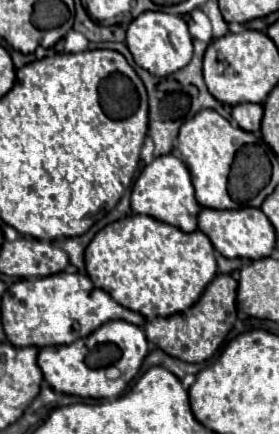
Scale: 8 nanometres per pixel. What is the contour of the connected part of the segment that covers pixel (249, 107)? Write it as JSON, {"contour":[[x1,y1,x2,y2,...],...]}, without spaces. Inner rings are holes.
{"contour":[[238,104,232,108,232,118,246,132,258,132,262,122,262,104]]}

